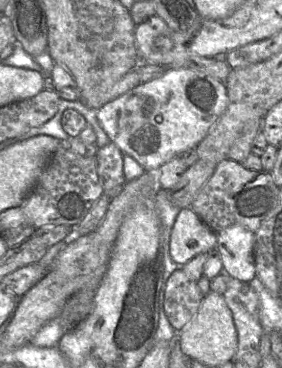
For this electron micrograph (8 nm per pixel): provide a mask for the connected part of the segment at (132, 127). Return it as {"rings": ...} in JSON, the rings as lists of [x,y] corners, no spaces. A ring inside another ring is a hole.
{"rings":[[[169,68],[161,77],[141,83],[103,105],[97,110],[96,118],[109,140],[123,154],[133,157],[146,171],[157,172],[161,165],[172,158],[180,156],[188,149],[196,148],[225,111],[229,102],[227,88],[222,81],[189,68]]]}

